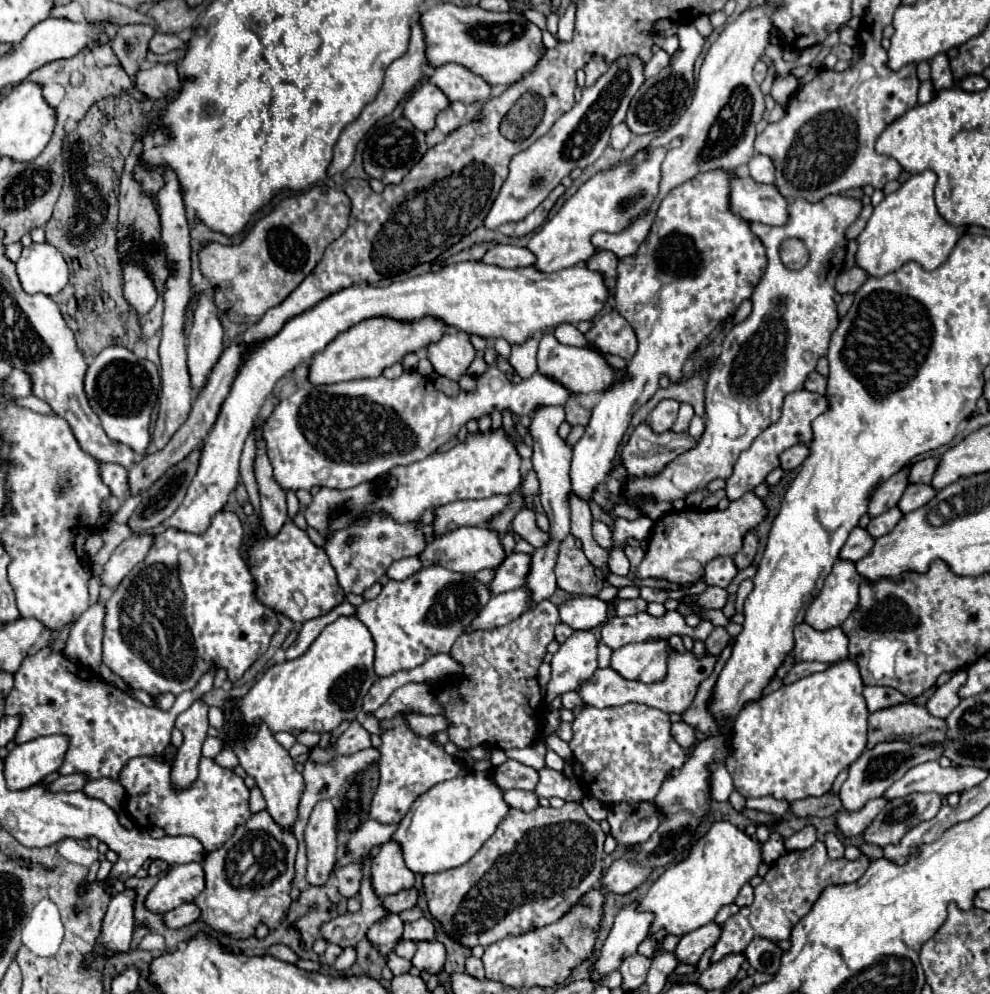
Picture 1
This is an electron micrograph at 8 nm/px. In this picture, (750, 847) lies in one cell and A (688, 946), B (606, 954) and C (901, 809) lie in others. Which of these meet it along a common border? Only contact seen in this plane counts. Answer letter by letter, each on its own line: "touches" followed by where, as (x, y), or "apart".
A: touches (697, 929)
B: touches (649, 926)
C: apart

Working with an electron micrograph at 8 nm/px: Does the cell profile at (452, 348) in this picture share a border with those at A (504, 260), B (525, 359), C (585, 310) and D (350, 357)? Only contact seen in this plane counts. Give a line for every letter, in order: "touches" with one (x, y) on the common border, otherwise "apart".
A: apart
B: apart
C: touches (459, 329)
D: touches (437, 340)

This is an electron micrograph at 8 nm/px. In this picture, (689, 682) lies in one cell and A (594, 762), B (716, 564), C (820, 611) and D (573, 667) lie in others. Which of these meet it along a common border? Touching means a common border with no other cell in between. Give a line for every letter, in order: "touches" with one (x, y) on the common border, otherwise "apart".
A: touches (628, 703)
B: apart
C: apart
D: touches (586, 680)

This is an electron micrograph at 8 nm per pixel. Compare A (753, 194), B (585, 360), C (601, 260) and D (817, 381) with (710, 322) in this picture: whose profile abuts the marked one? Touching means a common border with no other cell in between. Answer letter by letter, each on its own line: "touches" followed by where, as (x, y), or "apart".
A: touches (728, 202)
B: touches (611, 386)
C: touches (616, 274)
D: apart

